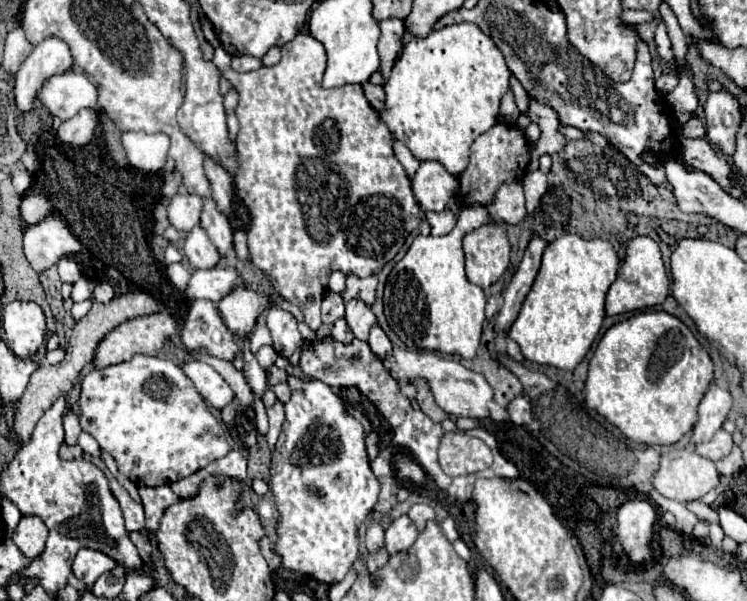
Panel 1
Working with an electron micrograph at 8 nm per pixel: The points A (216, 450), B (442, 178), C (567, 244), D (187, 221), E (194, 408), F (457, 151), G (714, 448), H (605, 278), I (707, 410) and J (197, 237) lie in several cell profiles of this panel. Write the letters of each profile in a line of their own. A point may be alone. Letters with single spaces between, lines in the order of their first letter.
A E
B
C H
D
F
G
I
J

